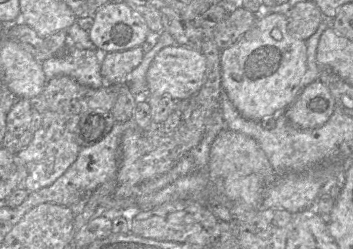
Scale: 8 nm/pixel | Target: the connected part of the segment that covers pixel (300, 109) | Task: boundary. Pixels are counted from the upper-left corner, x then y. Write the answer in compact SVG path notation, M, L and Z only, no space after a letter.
M318 79L300 91L284 114L294 126L314 129L324 125L335 108L336 103L329 88Z

